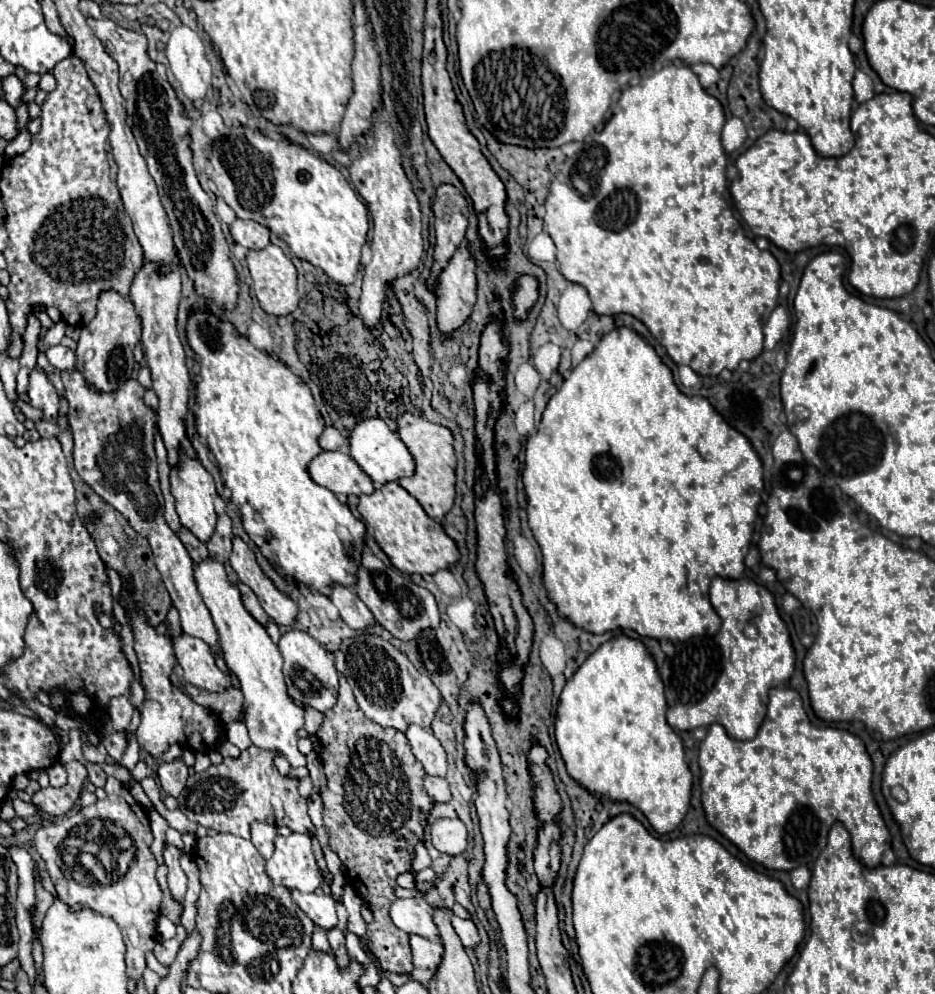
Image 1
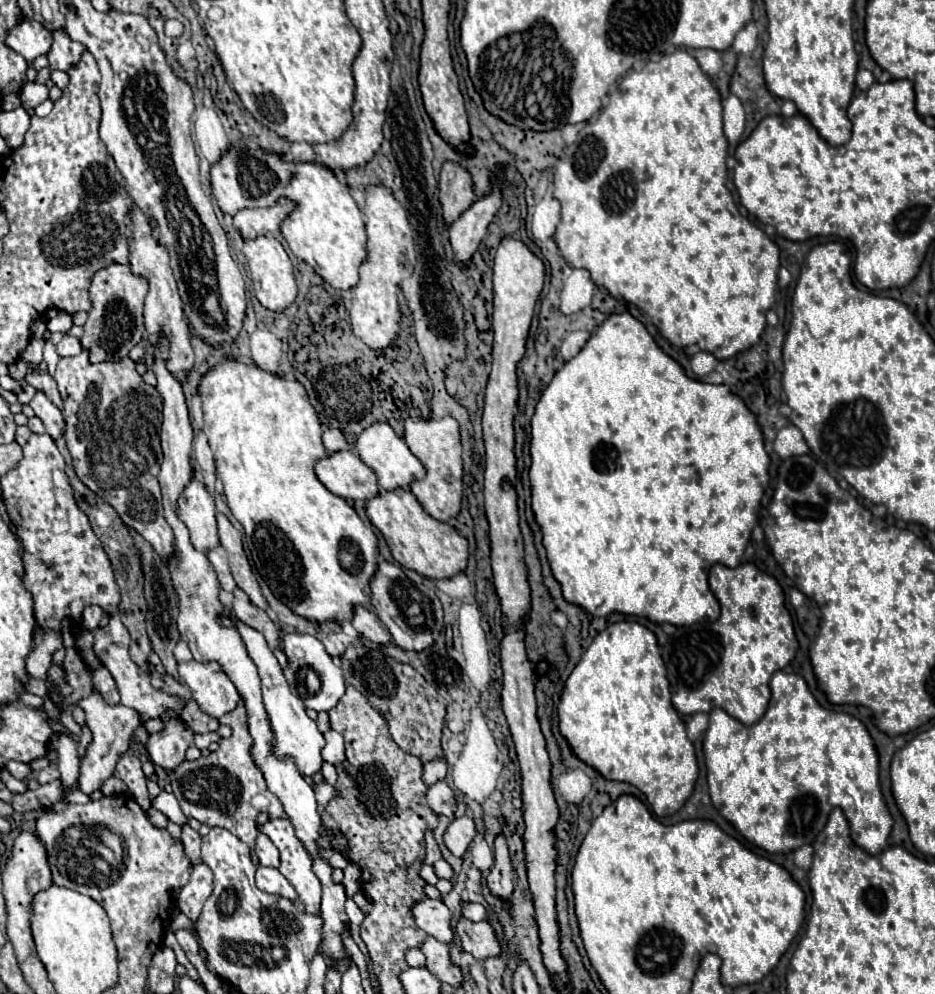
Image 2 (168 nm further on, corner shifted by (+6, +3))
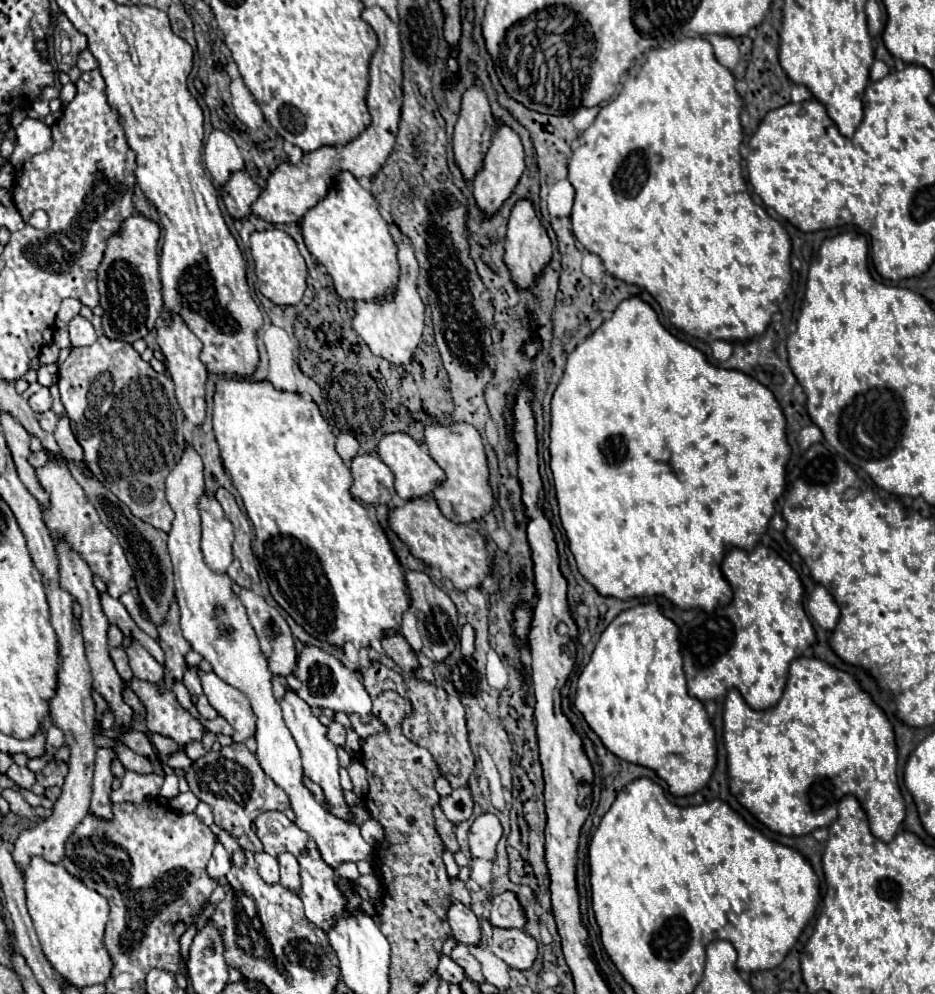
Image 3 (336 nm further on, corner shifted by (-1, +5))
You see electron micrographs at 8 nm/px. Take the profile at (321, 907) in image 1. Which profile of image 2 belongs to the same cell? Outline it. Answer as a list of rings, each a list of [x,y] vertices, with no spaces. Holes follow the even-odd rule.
[[[259,866],[257,874],[255,874],[257,886],[269,894],[279,894],[283,898],[289,898],[291,902],[297,900],[297,892],[293,890],[293,886],[289,884],[289,880],[277,870],[277,868],[267,868],[267,866]]]

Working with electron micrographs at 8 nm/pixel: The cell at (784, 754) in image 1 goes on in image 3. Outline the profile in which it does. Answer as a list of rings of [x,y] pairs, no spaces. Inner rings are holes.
[[[796,658],[790,666],[780,702],[766,710],[752,710],[736,688],[728,690],[724,704],[724,744],[732,794],[774,832],[802,836],[816,828],[830,826],[836,820],[838,800],[848,794],[860,800],[868,814],[872,834],[882,842],[890,842],[904,820],[906,806],[896,778],[898,750],[894,728],[852,674],[824,660]]]

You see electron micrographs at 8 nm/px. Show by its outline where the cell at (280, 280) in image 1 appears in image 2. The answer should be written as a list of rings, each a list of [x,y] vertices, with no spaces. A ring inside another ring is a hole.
[[[259,236],[253,240],[245,240],[243,254],[247,258],[247,266],[249,266],[251,280],[253,280],[253,290],[261,306],[265,306],[267,310],[275,310],[275,312],[281,312],[287,306],[291,306],[297,296],[297,284],[293,276],[293,264],[285,248],[281,246],[281,242],[275,240],[273,236]]]

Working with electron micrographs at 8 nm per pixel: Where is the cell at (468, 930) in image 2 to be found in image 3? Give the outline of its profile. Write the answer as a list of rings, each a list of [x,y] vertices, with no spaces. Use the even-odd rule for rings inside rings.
[[[494,928],[494,934],[490,938],[490,950],[516,970],[530,970],[538,956],[536,940],[524,930]]]

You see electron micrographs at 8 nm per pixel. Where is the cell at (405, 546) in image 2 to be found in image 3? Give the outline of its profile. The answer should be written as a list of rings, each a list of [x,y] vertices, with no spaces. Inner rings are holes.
[[[424,496],[408,500],[402,508],[390,510],[390,528],[410,546],[412,556],[424,560],[424,564],[434,566],[448,578],[456,590],[466,592],[468,588],[480,588],[482,580],[490,574],[490,558],[486,552],[486,538],[470,524],[454,524],[448,520],[434,496]]]

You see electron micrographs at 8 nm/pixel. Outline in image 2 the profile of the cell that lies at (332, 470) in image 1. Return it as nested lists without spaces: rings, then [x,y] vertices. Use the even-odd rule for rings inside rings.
[[[351,450],[327,454],[315,464],[319,482],[345,500],[369,500],[379,494],[377,478]]]

